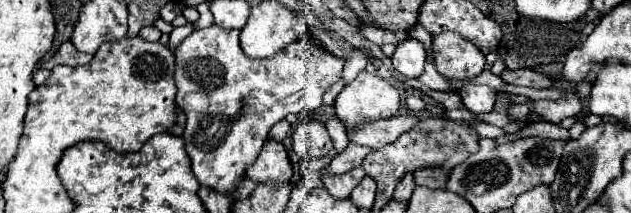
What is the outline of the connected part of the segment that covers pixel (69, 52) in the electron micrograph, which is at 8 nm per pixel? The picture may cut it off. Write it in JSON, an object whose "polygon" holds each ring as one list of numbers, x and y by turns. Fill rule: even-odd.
{"polygon":[[63,42,59,46,59,50,53,54,53,58,41,62,41,68,55,68,57,64,71,64,71,66,79,66,79,64,87,64,93,56,91,54,83,54,79,50,75,50,75,46,71,42]]}

